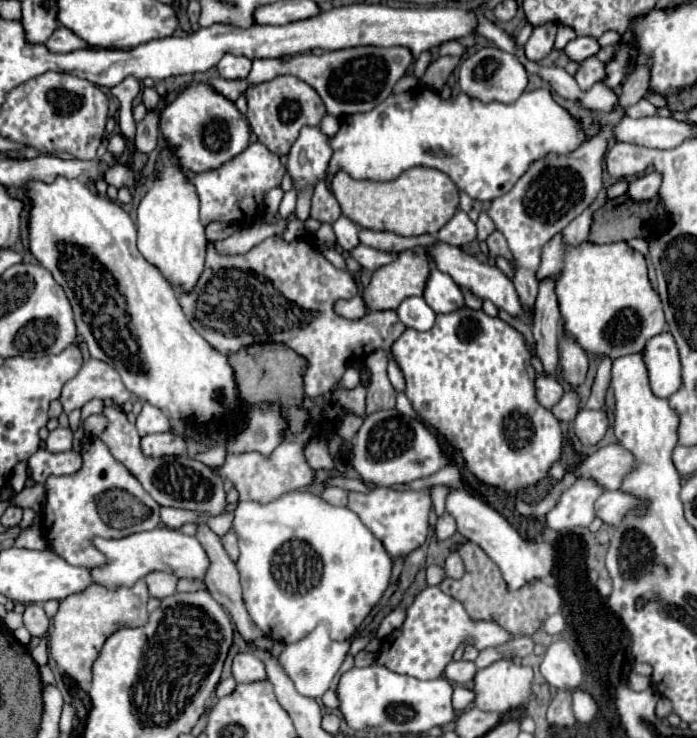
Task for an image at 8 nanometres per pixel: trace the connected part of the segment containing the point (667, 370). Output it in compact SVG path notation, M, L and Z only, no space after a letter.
M669 331L655 335L647 345L649 353L649 381L657 397L671 397L681 387L681 363L675 339Z

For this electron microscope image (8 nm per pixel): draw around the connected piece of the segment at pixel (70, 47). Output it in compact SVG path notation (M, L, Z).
M57 27L45 45L53 53L69 53L69 51L77 51L77 49L89 49L89 43L83 43L83 39L79 39L77 35L71 35L71 31L67 31L67 27Z

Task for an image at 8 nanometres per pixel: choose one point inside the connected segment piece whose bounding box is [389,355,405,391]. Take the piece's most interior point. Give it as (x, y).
(395, 376)

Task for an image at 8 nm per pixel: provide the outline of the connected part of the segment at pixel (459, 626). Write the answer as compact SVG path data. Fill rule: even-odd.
M425 587L409 607L401 629L383 639L375 663L415 679L437 679L443 675L443 669L453 659L453 653L461 643L473 643L479 651L483 651L489 647L501 647L511 639L513 635L493 621L471 621L463 605L457 599L445 595L439 587Z

